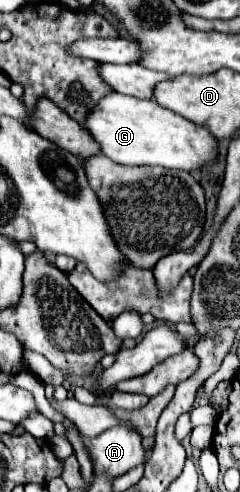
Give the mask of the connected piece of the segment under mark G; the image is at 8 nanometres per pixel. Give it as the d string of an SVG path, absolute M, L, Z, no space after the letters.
M112 92L88 114L84 126L110 160L126 166L162 166L196 172L218 158L218 142L210 130L174 114L156 100L140 100Z

